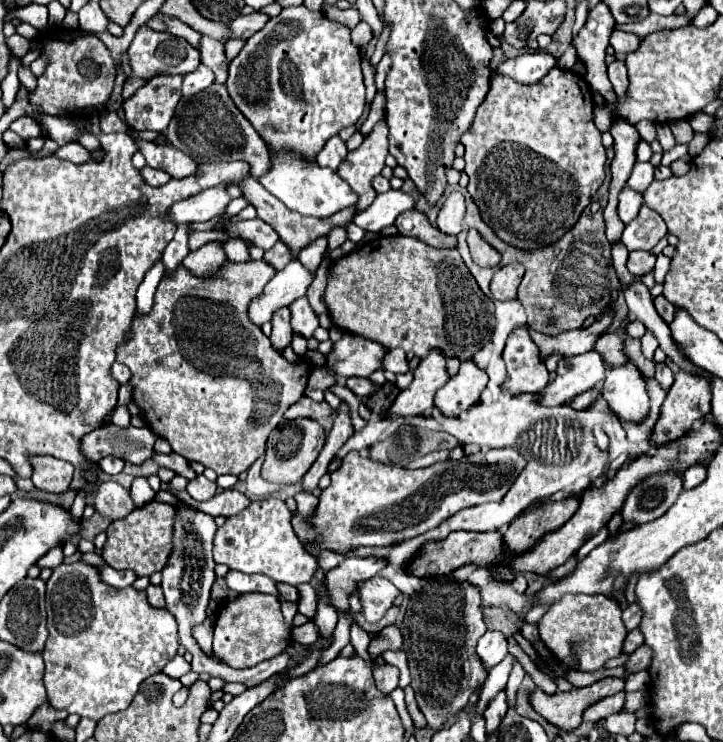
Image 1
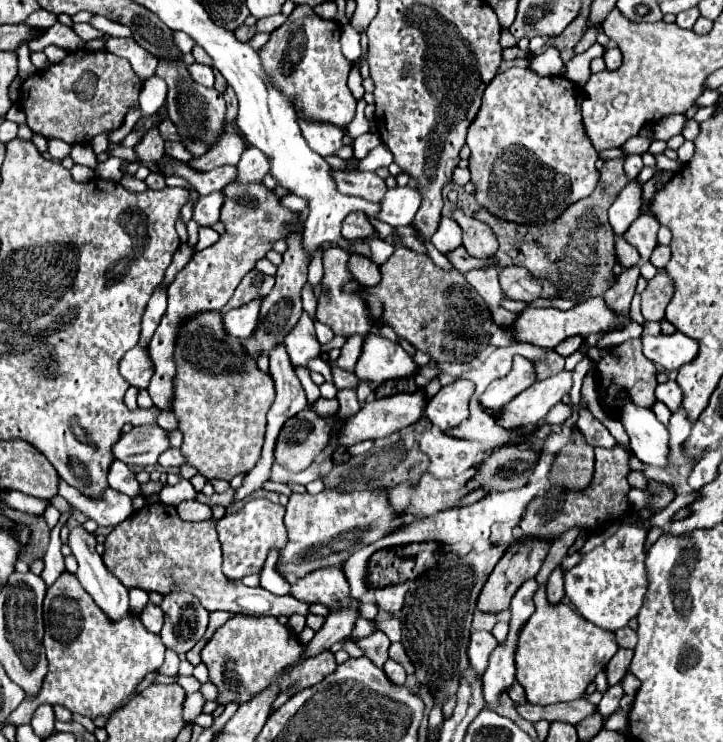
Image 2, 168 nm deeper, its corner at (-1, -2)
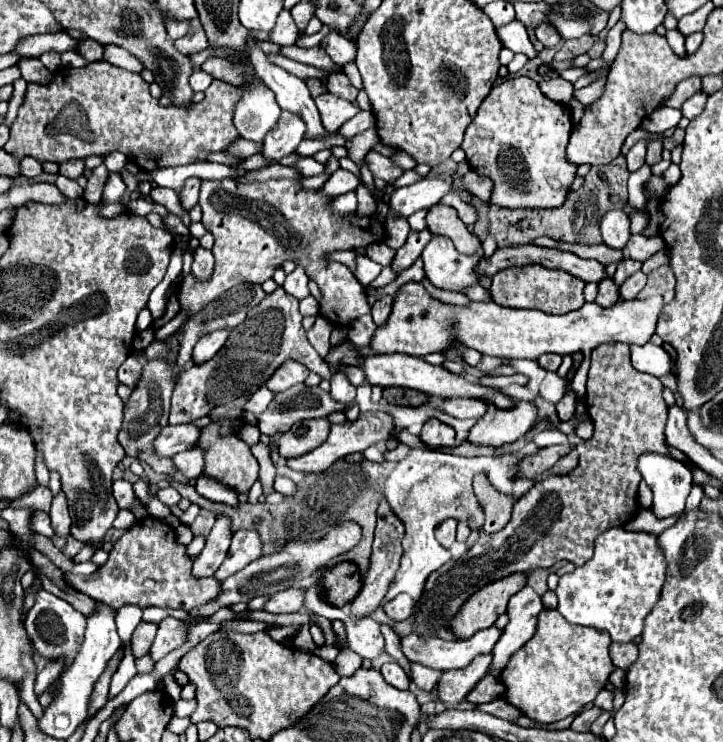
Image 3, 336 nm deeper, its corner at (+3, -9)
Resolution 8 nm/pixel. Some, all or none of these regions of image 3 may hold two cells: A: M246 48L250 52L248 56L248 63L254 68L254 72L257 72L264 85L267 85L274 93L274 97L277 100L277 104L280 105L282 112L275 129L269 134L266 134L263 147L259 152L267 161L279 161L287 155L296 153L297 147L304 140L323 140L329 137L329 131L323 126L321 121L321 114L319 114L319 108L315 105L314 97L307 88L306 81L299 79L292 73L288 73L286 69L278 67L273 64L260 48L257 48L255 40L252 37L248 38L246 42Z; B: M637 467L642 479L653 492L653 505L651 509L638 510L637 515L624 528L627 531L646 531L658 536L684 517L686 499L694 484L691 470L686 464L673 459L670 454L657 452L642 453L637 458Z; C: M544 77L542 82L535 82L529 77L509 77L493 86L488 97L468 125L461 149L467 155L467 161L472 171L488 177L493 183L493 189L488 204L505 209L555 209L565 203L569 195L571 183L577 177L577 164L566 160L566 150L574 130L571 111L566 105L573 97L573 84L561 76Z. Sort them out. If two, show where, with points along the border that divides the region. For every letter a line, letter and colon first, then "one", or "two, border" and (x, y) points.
A: two, border (282, 110), (294, 113), (304, 123), (303, 140)
B: two, border (651, 509), (658, 517), (683, 514)
C: two, border (538, 83), (547, 96), (565, 105)

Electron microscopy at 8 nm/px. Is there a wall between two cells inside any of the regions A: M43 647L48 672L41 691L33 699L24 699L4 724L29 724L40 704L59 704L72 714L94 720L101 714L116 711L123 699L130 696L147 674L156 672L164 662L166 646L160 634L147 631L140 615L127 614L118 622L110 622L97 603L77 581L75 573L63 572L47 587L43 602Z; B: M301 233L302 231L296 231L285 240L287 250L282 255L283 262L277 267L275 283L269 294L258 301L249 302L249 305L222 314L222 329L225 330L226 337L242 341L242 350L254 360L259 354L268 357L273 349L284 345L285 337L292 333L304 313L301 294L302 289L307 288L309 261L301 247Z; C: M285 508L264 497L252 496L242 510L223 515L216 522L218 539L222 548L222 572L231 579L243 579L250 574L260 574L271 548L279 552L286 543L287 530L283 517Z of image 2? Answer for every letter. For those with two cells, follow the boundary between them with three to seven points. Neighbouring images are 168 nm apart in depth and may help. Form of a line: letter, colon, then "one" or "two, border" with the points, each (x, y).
A: one
B: two, border (262, 299), (257, 308), (257, 322), (249, 336), (242, 341)
C: one

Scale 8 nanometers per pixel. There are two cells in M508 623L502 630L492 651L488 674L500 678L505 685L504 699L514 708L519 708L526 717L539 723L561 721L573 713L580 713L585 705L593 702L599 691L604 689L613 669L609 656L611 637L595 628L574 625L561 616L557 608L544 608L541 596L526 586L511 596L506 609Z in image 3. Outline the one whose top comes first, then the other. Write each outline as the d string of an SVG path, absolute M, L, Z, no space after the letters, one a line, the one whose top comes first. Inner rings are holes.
M523 587L511 596L506 609L508 623L494 645L489 675L501 678L501 672L509 665L510 657L536 633L537 620L542 609L544 606L541 596L532 587Z
M557 608L542 609L537 620L536 633L510 657L509 665L501 672L501 684L505 685L504 699L514 705L514 708L519 708L526 717L543 724L551 724L573 713L580 713L604 689L609 675L616 669L609 656L611 643L611 637L606 632L571 624L561 616Z

